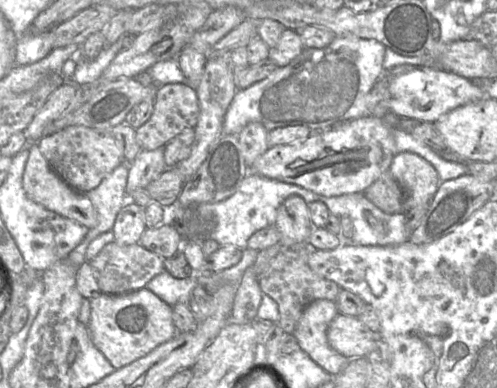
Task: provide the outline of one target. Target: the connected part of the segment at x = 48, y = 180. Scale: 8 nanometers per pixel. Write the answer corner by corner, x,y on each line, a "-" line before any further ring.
29,143
29,157
23,171
22,186
26,195
45,208
72,219
86,228
97,223
96,209
82,192
72,189
49,165
36,143

